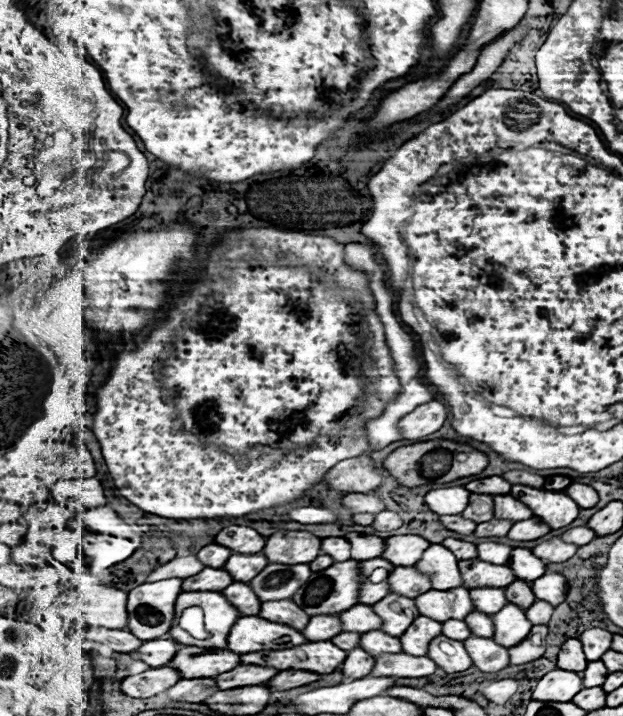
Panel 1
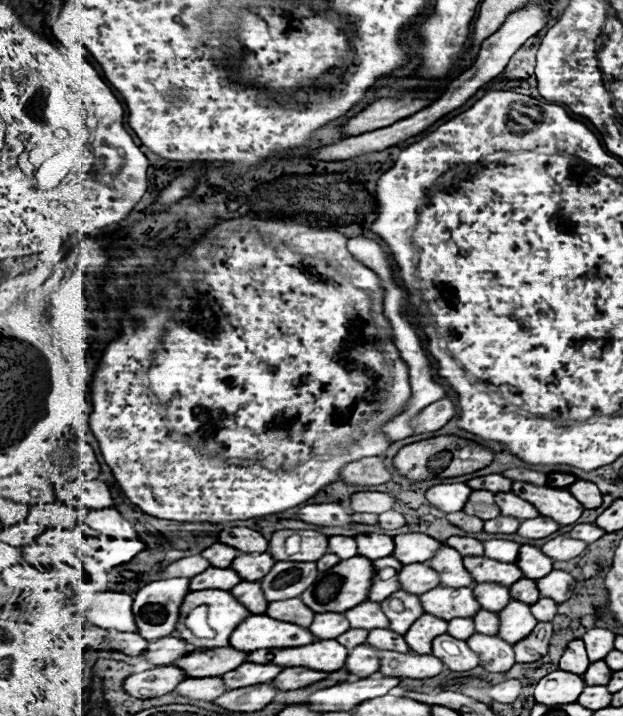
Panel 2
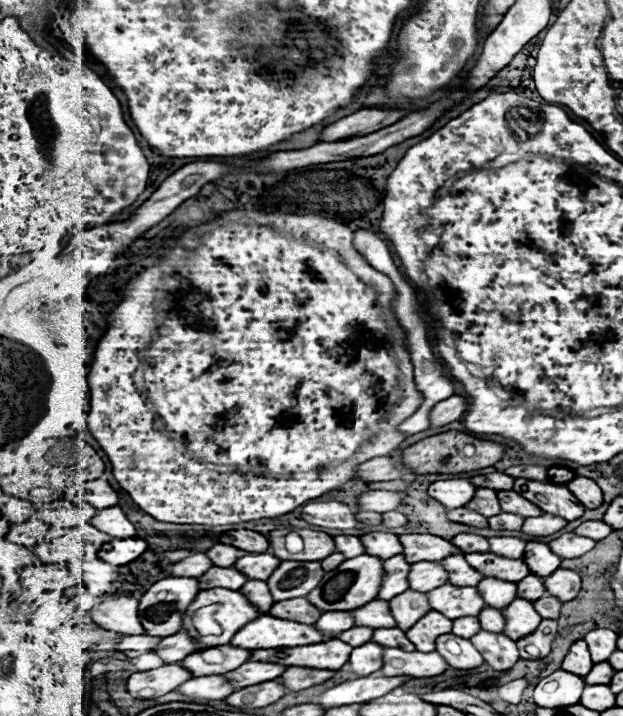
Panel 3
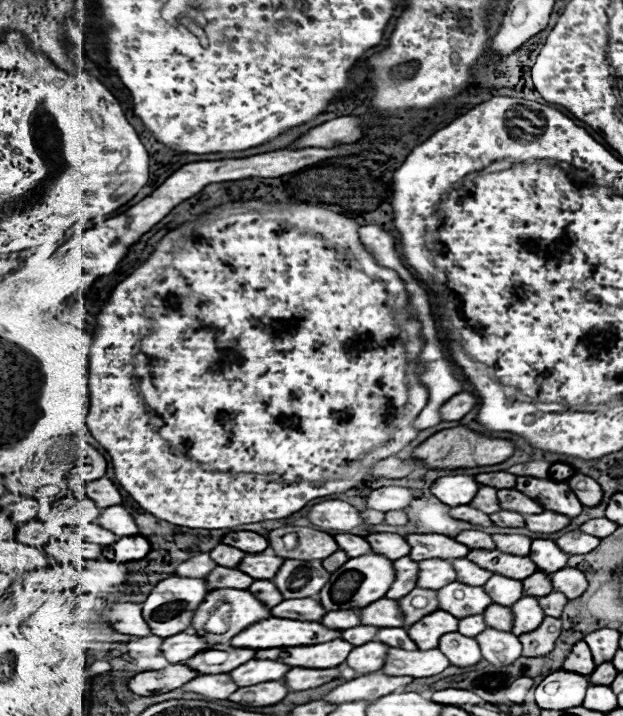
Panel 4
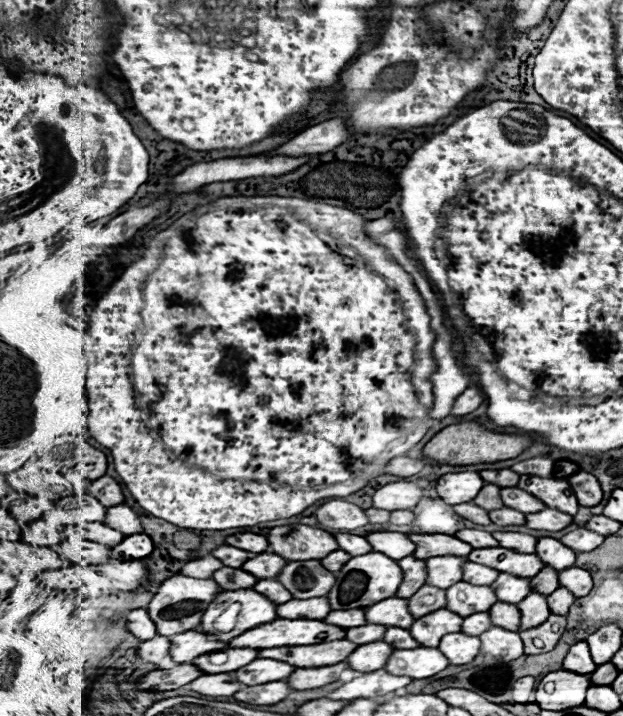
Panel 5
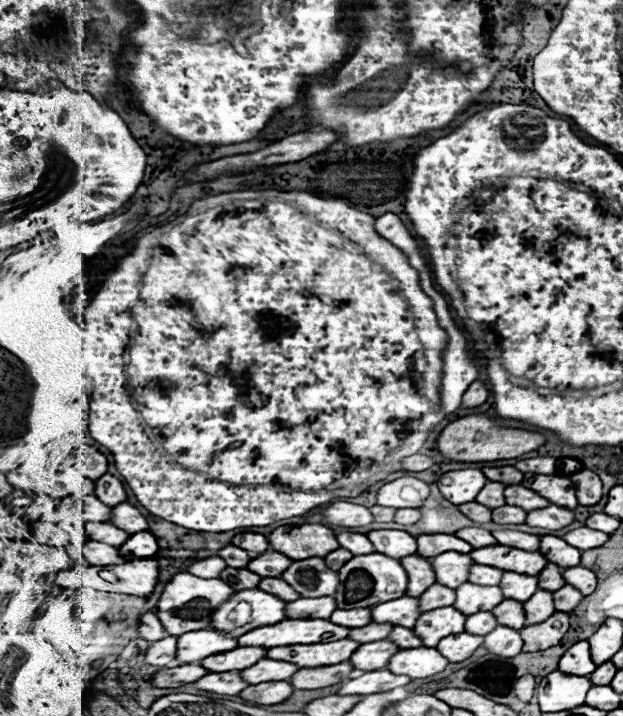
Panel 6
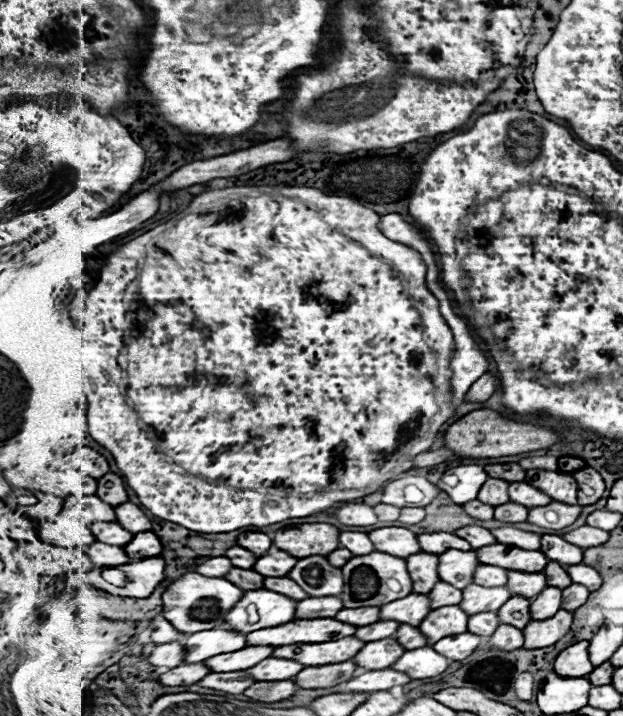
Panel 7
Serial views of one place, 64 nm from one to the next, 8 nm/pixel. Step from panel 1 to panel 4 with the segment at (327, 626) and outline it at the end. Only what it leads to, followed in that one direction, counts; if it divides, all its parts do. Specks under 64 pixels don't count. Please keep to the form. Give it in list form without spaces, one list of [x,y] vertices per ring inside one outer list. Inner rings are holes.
[[[330,610],[330,612],[326,612],[326,616],[320,622],[328,628],[346,630],[346,628],[358,626],[360,616],[358,616],[358,610]]]

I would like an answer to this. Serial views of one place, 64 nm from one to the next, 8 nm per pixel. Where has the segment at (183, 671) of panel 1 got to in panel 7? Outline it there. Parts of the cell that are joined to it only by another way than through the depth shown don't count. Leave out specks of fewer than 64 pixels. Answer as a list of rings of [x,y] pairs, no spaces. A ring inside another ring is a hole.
[[[248,646],[240,652],[228,652],[224,656],[212,656],[212,660],[206,660],[208,668],[212,672],[238,672],[248,670],[260,660],[272,656],[272,646]]]

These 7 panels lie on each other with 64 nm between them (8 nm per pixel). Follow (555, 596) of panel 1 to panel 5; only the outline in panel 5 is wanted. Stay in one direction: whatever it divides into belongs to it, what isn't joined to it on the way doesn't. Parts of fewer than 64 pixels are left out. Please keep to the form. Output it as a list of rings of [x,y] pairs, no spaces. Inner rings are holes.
[[[578,566],[560,570],[558,576],[560,576],[560,586],[576,592],[578,598],[580,598],[580,596],[586,596],[586,594],[592,590],[592,586],[594,586],[590,572],[584,570],[584,568],[578,568]]]

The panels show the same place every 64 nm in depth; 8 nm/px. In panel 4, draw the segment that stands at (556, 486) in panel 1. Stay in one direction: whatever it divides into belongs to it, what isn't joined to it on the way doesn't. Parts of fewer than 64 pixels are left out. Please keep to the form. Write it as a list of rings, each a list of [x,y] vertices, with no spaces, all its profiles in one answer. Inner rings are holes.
[[[556,462],[552,464],[550,468],[550,478],[554,480],[568,480],[576,470],[570,466],[570,464],[562,464],[562,462]]]

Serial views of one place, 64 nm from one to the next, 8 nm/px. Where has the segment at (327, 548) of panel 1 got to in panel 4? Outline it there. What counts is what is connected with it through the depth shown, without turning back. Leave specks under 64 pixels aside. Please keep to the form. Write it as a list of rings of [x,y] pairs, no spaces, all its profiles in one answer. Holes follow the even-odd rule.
[[[336,534],[334,536],[340,550],[344,550],[348,554],[348,558],[356,558],[356,556],[362,556],[362,554],[368,554],[370,548],[368,548],[368,542],[362,538],[362,536],[354,536],[354,534]]]

